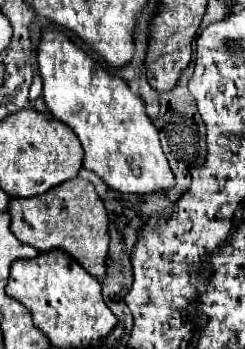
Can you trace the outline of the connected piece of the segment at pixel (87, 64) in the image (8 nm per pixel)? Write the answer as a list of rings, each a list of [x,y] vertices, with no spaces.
[[[54,27],[42,29],[42,37],[36,53],[38,53],[38,71],[44,83],[46,105],[58,121],[66,123],[80,137],[80,143],[84,147],[86,169],[94,171],[110,189],[116,189],[120,193],[144,195],[144,193],[170,189],[174,185],[172,169],[160,147],[158,129],[146,115],[142,97],[134,95],[124,79],[120,79],[118,75],[112,75],[102,65],[96,65],[86,51],[82,51],[62,31],[56,31]]]

